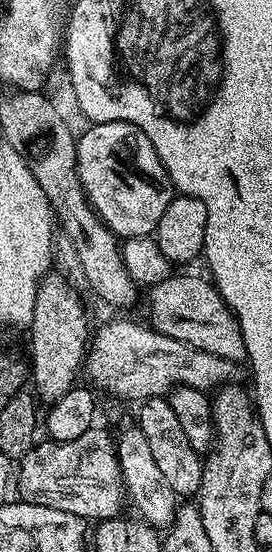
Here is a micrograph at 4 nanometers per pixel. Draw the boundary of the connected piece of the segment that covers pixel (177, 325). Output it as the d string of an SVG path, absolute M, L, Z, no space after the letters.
M171 274L164 281L149 288L150 320L149 326L159 335L167 335L176 341L184 341L204 353L212 353L216 357L226 359L235 365L246 359L244 337L240 333L240 325L230 312L230 307L220 297L209 278L201 279L198 275Z

